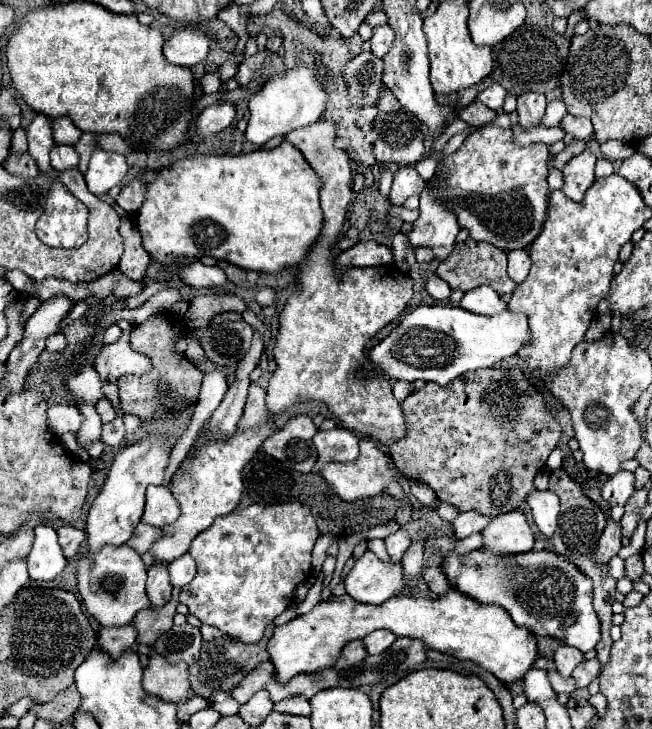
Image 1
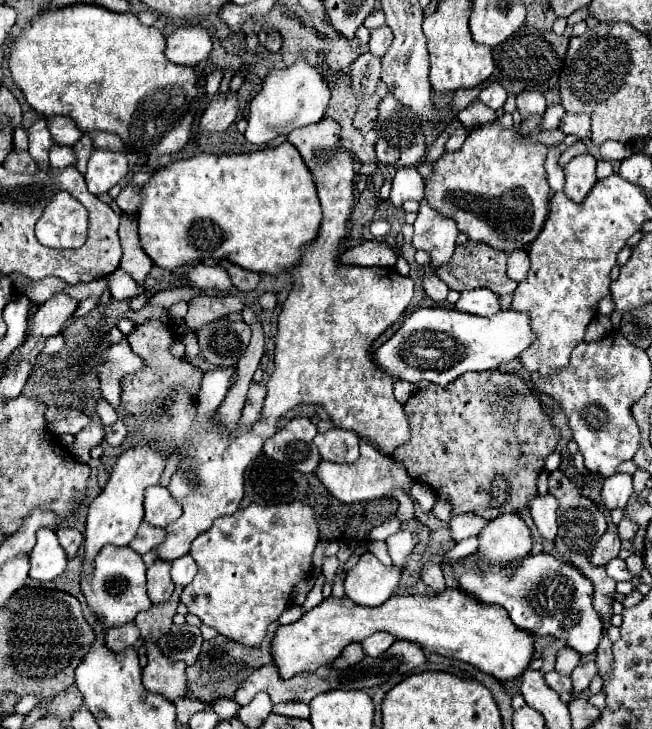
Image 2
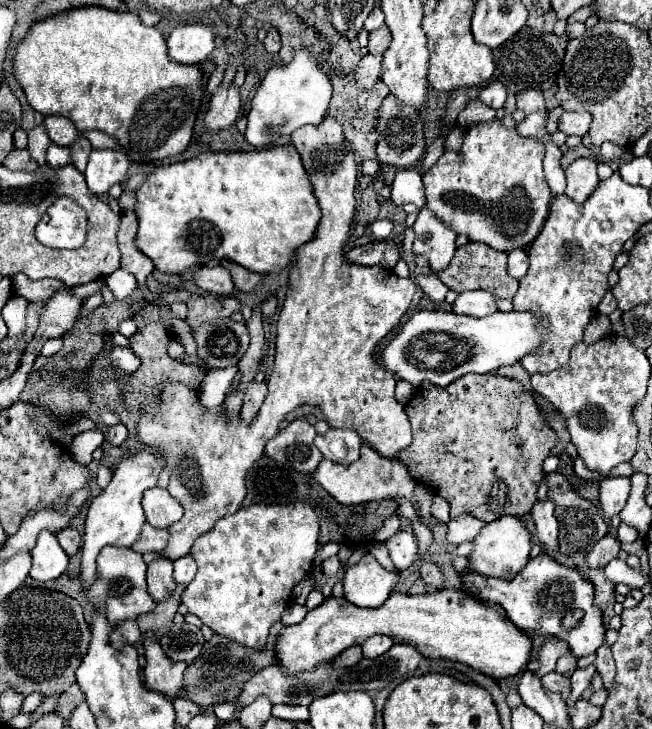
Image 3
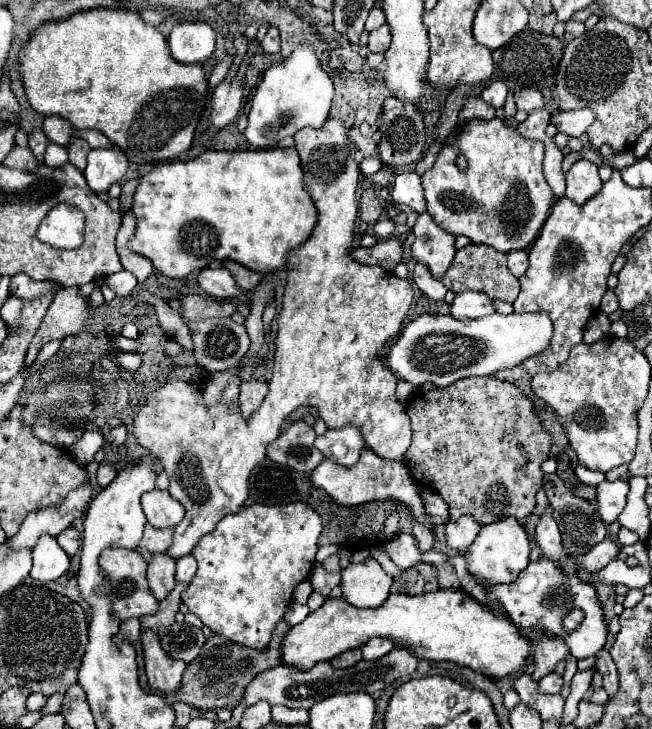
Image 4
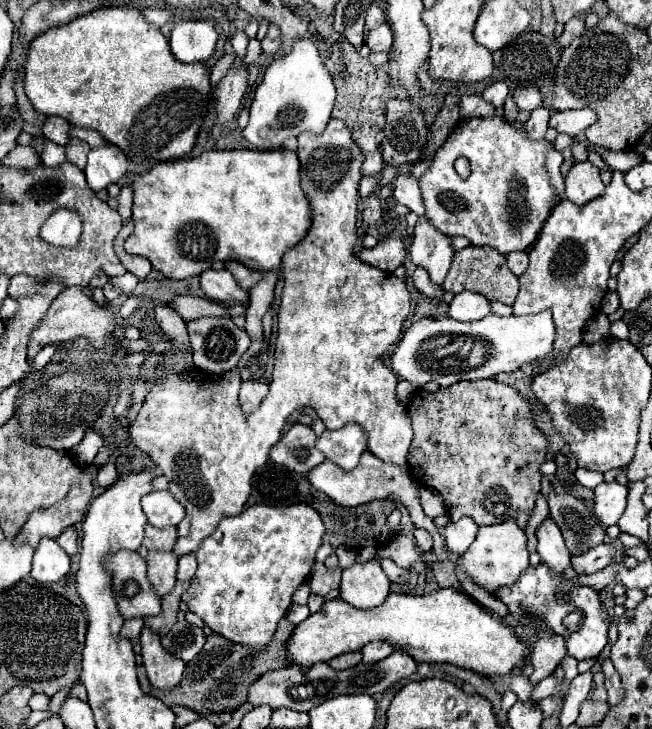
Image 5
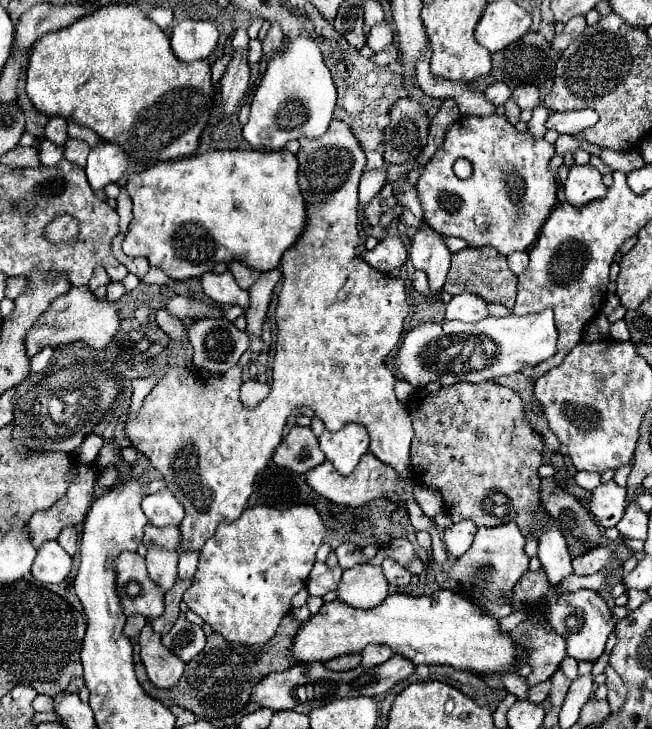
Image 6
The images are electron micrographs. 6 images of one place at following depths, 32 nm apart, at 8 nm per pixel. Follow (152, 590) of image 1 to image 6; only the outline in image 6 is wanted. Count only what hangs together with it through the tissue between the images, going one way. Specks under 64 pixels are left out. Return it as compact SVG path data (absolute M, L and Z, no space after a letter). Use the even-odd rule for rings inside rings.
M148 548L146 554L146 566L148 576L162 588L162 592L168 592L176 578L176 564L178 564L178 552L176 550L164 550L164 548Z

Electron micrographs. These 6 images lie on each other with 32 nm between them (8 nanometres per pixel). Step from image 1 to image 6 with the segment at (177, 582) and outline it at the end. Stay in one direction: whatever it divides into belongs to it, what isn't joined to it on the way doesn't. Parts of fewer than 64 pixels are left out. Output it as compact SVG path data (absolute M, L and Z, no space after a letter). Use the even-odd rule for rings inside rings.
M180 552L178 578L192 578L198 566L198 552Z

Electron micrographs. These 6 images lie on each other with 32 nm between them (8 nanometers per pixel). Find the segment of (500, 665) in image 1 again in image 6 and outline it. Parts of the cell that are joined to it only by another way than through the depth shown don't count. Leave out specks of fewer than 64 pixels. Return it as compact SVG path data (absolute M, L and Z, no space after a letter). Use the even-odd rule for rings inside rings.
M436 590L430 596L390 594L380 606L368 610L354 610L352 606L334 600L326 602L318 614L310 616L300 626L292 642L296 662L326 662L342 654L362 652L368 644L386 644L392 652L402 654L420 664L450 664L458 670L476 674L508 672L522 656L522 646L512 642L508 632L498 628L498 620L480 610L462 592Z

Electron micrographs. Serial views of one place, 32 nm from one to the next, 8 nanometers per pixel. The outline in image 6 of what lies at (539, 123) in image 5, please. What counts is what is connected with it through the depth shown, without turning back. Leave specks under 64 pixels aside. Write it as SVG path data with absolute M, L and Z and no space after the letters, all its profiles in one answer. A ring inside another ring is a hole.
M537 106L533 110L531 120L527 124L528 133L535 138L543 138L547 132L545 123L547 121L548 115L549 111L547 109L543 109L542 107Z

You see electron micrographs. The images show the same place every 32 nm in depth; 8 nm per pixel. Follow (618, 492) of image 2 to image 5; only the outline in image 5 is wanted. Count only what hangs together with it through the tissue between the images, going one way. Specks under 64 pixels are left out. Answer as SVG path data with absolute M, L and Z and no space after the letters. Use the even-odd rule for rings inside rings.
M602 482L596 486L594 496L594 512L604 526L612 526L618 522L626 508L628 486L618 482Z

